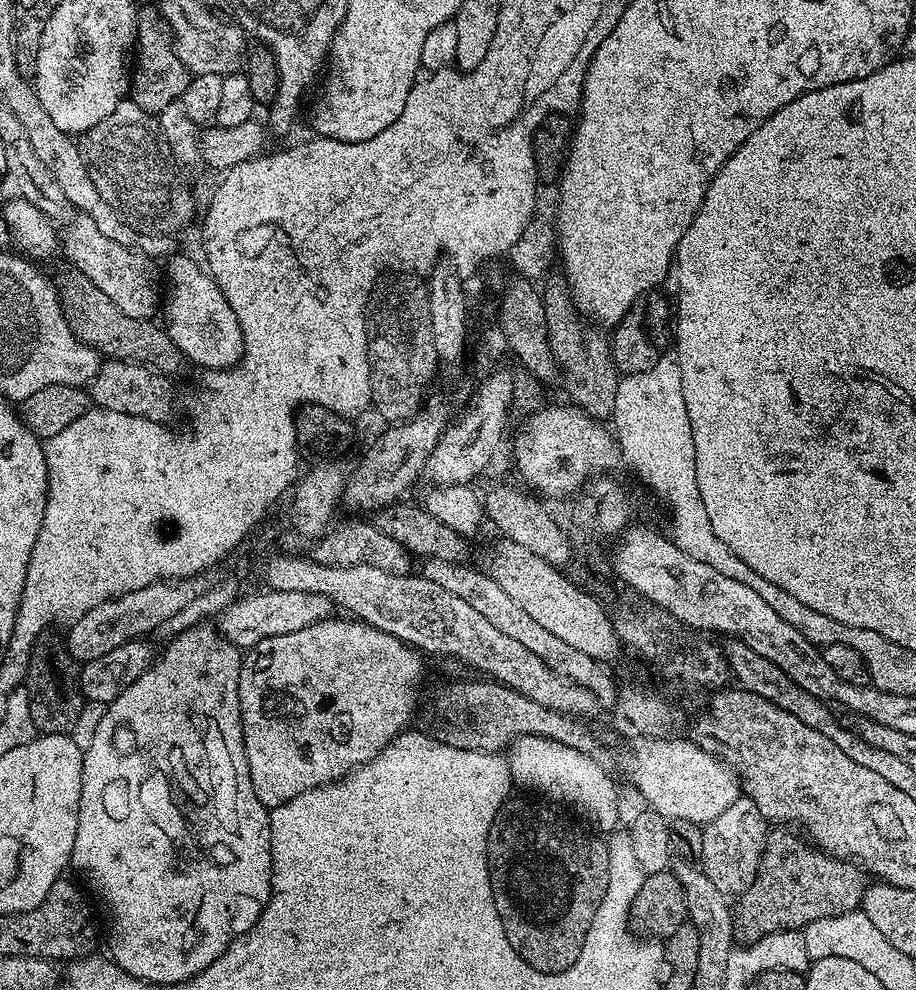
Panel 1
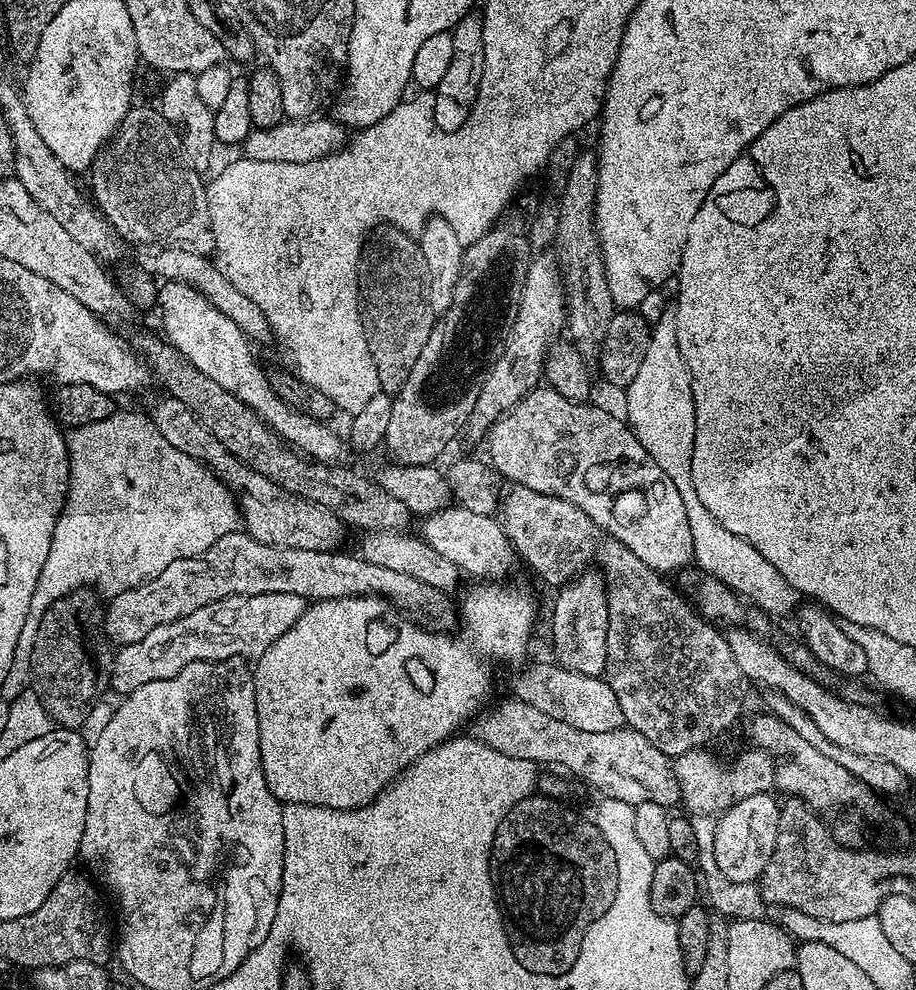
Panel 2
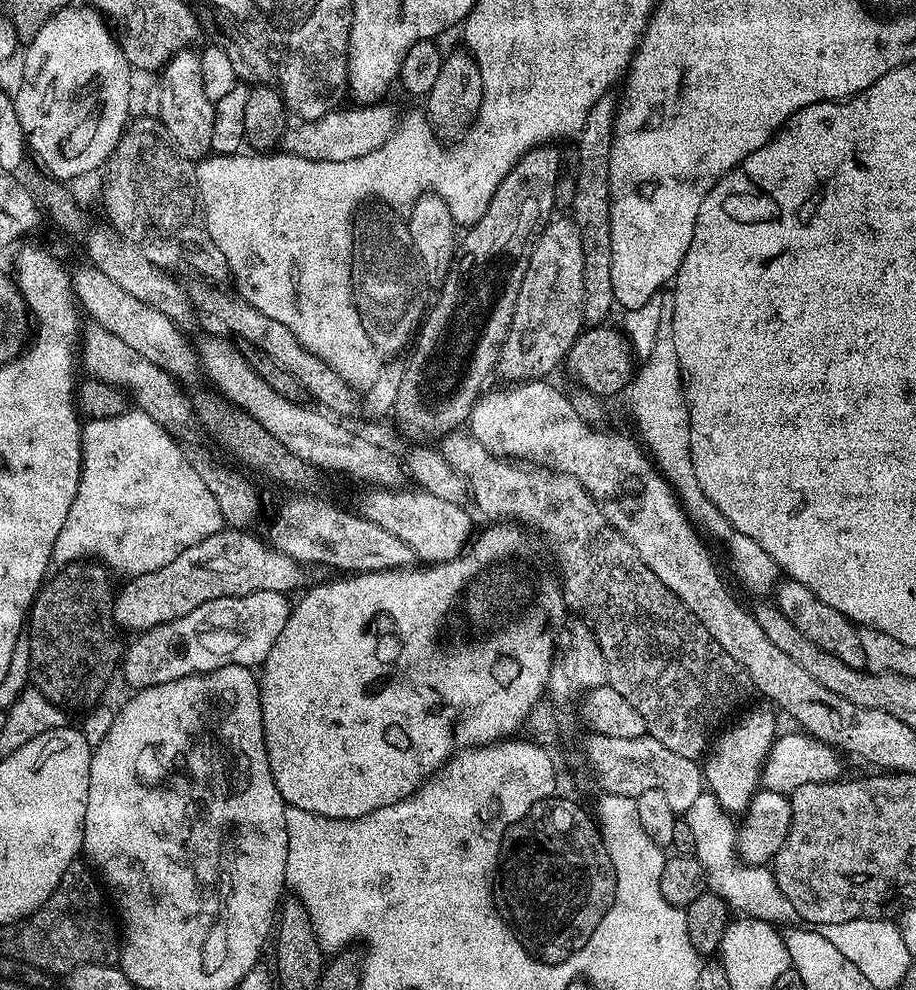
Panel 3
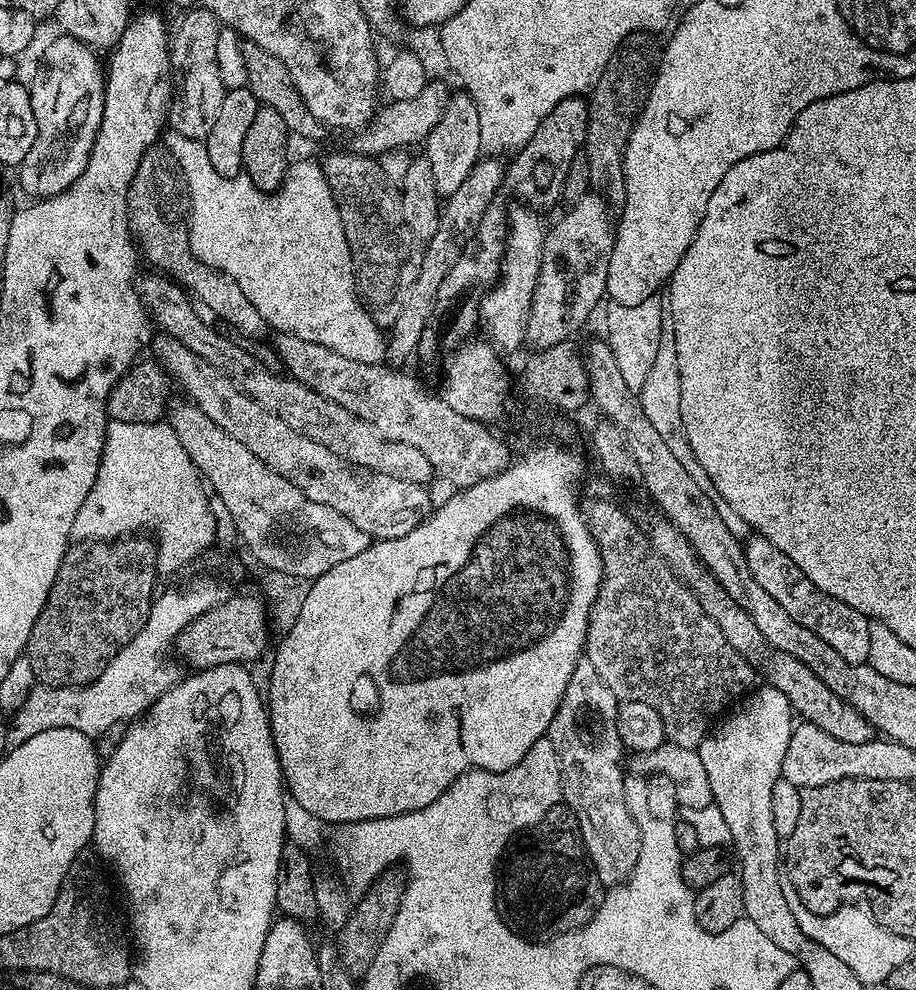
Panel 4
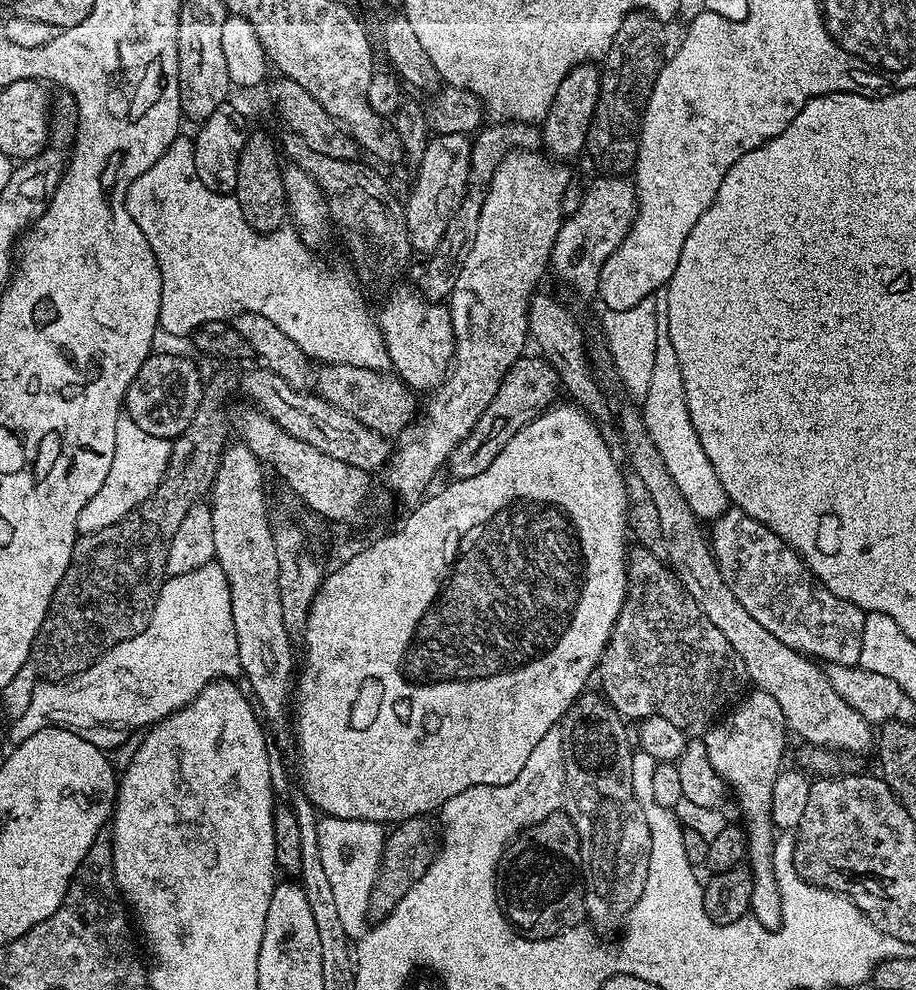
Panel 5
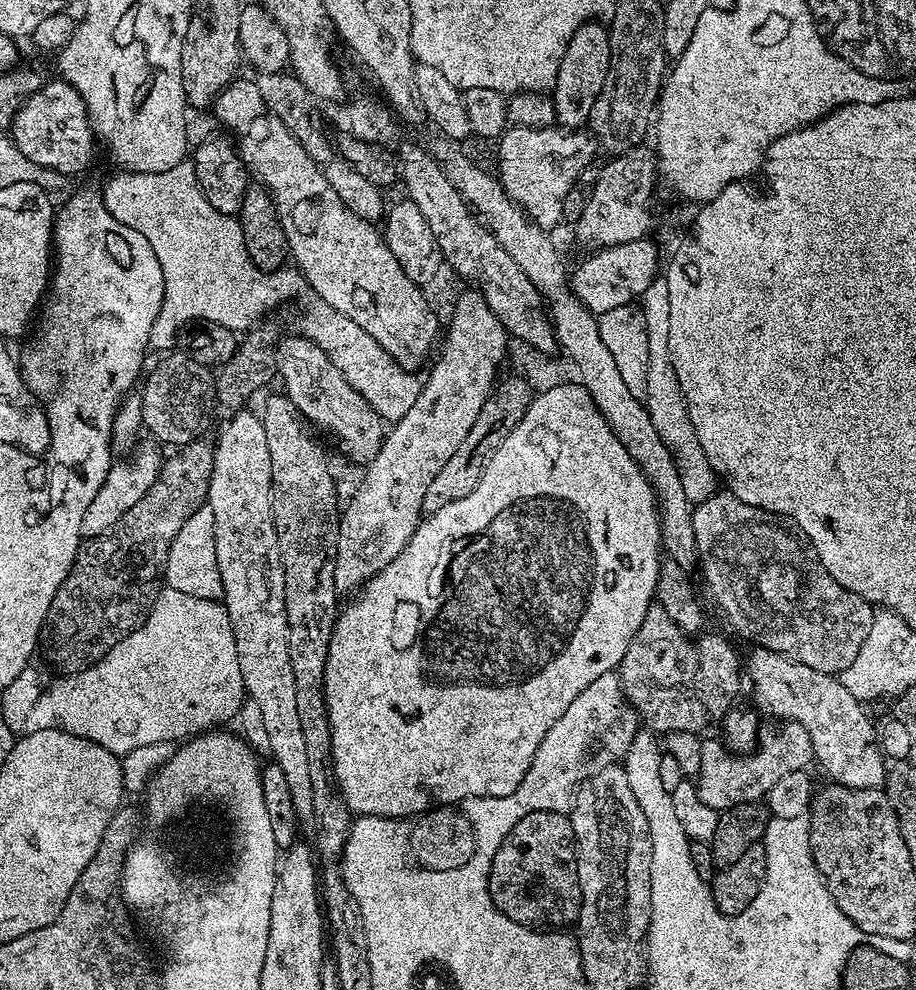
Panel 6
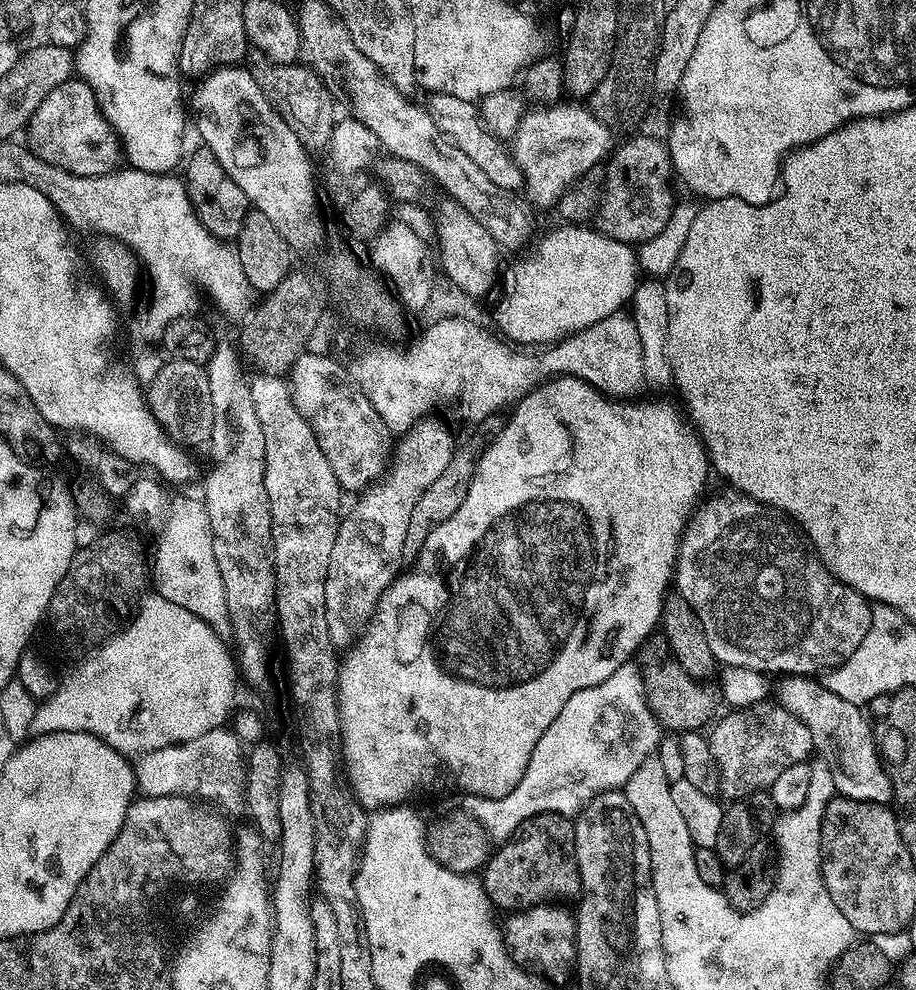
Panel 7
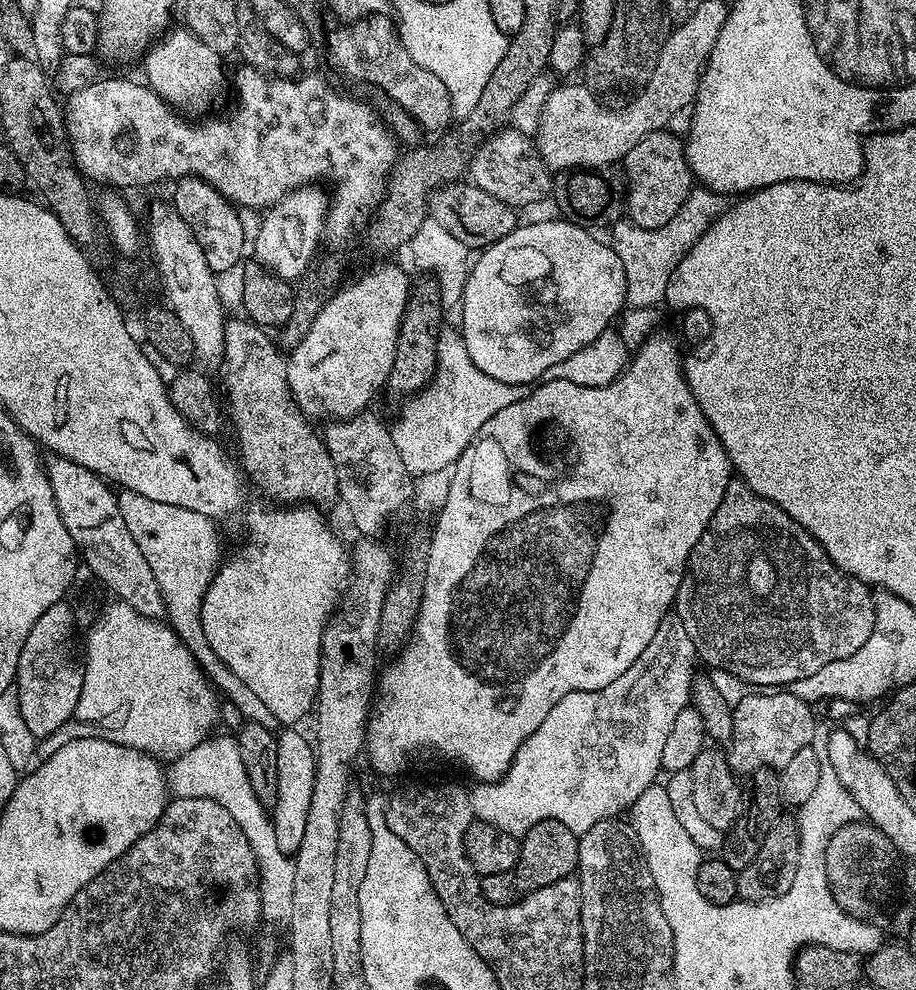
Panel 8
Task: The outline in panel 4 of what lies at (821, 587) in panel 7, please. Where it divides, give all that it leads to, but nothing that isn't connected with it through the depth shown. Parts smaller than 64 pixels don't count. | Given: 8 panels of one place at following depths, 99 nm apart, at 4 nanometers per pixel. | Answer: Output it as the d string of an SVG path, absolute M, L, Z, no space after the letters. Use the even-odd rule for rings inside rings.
M755 534L749 537L744 544L744 553L750 566L750 574L754 574L758 586L762 586L762 590L766 590L766 594L770 594L770 598L774 598L774 602L778 602L778 606L782 606L782 610L786 610L786 614L794 618L794 622L806 626L806 630L814 630L814 634L818 634L818 638L822 638L826 646L834 646L834 650L838 650L838 654L842 654L846 662L868 663L870 654L868 617L854 610L854 606L846 606L846 602L838 602L838 598L818 590L818 586L814 586L814 582L810 582L810 578L806 578L806 574L802 574L802 570L798 570L798 566L794 566L794 562L790 562L790 558L782 554L778 546L774 546L774 542Z

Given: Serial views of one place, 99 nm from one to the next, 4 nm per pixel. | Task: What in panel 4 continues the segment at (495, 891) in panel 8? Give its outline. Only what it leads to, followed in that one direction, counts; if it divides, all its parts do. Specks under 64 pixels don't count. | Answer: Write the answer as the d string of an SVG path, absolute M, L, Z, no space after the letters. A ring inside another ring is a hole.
M558 803L550 810L546 810L546 814L539 820L533 828L525 828L509 843L504 850L504 855L498 865L498 883L496 885L496 904L500 907L500 917L510 925L512 931L520 933L525 938L531 938L537 942L551 940L553 936L561 936L564 932L571 932L592 921L592 915L596 913L597 908L602 903L602 885L596 878L591 864L588 863L588 853L584 851L584 845L580 842L580 827L578 826L578 818L574 818L574 814L563 803Z

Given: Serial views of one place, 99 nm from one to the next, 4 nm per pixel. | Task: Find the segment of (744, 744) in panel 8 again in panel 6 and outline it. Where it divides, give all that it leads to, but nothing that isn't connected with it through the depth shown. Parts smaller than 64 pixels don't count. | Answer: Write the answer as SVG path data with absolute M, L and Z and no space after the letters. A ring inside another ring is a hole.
M772 718L761 723L760 732L756 736L756 746L747 754L737 754L724 743L723 739L716 740L701 739L702 766L699 776L695 777L698 798L710 806L717 813L725 812L728 808L742 806L743 804L755 804L763 801L768 795L770 786L775 786L785 774L794 774L794 770L805 770L813 763L812 743L810 734L806 734L806 726L802 726L793 720L782 720Z

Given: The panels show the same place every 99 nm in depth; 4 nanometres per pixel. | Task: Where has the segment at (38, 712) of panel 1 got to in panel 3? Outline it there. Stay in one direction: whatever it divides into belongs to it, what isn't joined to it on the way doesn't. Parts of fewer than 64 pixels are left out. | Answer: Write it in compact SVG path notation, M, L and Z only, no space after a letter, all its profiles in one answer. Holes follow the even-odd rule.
M92 558L82 560L74 560L71 564L63 565L59 569L60 573L56 577L53 575L36 593L35 600L32 601L32 607L26 617L26 639L28 641L28 678L31 687L37 688L38 691L46 697L50 702L60 705L65 710L73 710L72 708L84 708L99 705L102 698L100 695L108 688L108 683L112 680L112 675L117 675L118 665L121 663L122 657L126 651L125 641L120 641L122 635L121 629L118 627L116 618L112 611L114 610L114 587L112 588L112 580L109 569L103 563L97 562Z

